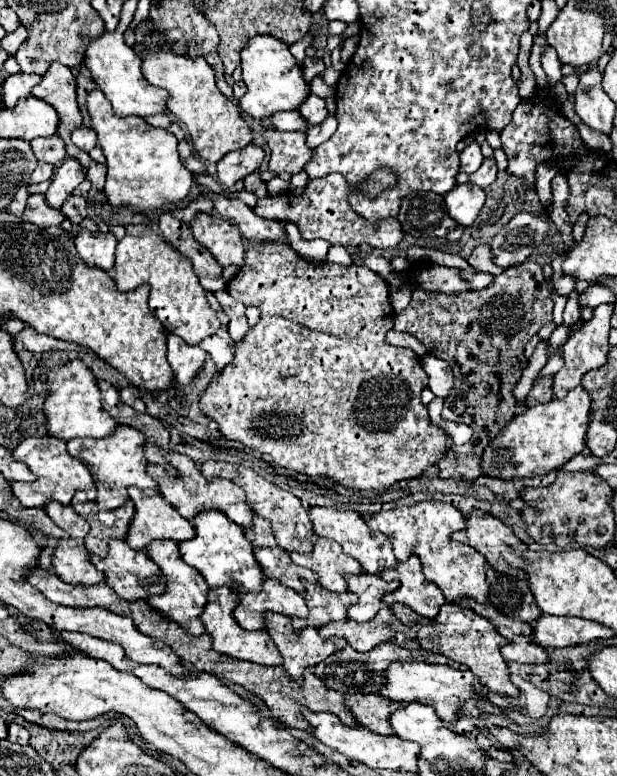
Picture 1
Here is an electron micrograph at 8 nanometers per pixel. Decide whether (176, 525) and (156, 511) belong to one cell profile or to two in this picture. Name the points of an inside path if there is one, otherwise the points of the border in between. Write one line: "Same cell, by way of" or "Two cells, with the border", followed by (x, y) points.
Same cell, by way of (164, 520)

